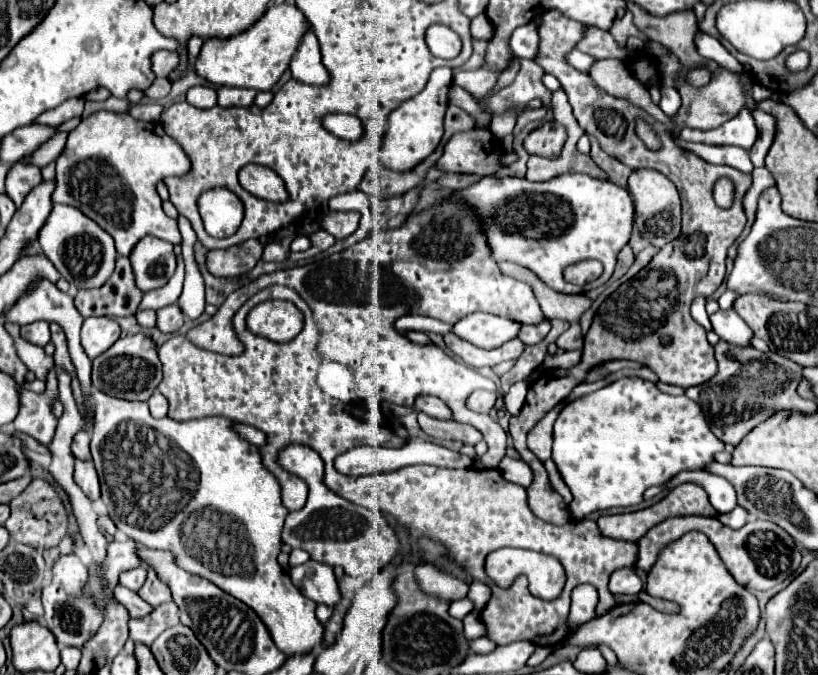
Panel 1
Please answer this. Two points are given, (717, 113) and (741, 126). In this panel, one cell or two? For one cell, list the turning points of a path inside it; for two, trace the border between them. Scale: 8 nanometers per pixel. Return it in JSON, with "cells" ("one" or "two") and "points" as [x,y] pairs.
{"cells":"two","points":[[682,129],[689,127],[709,131],[721,127],[721,124],[737,117],[737,114],[743,108],[749,107]]}

